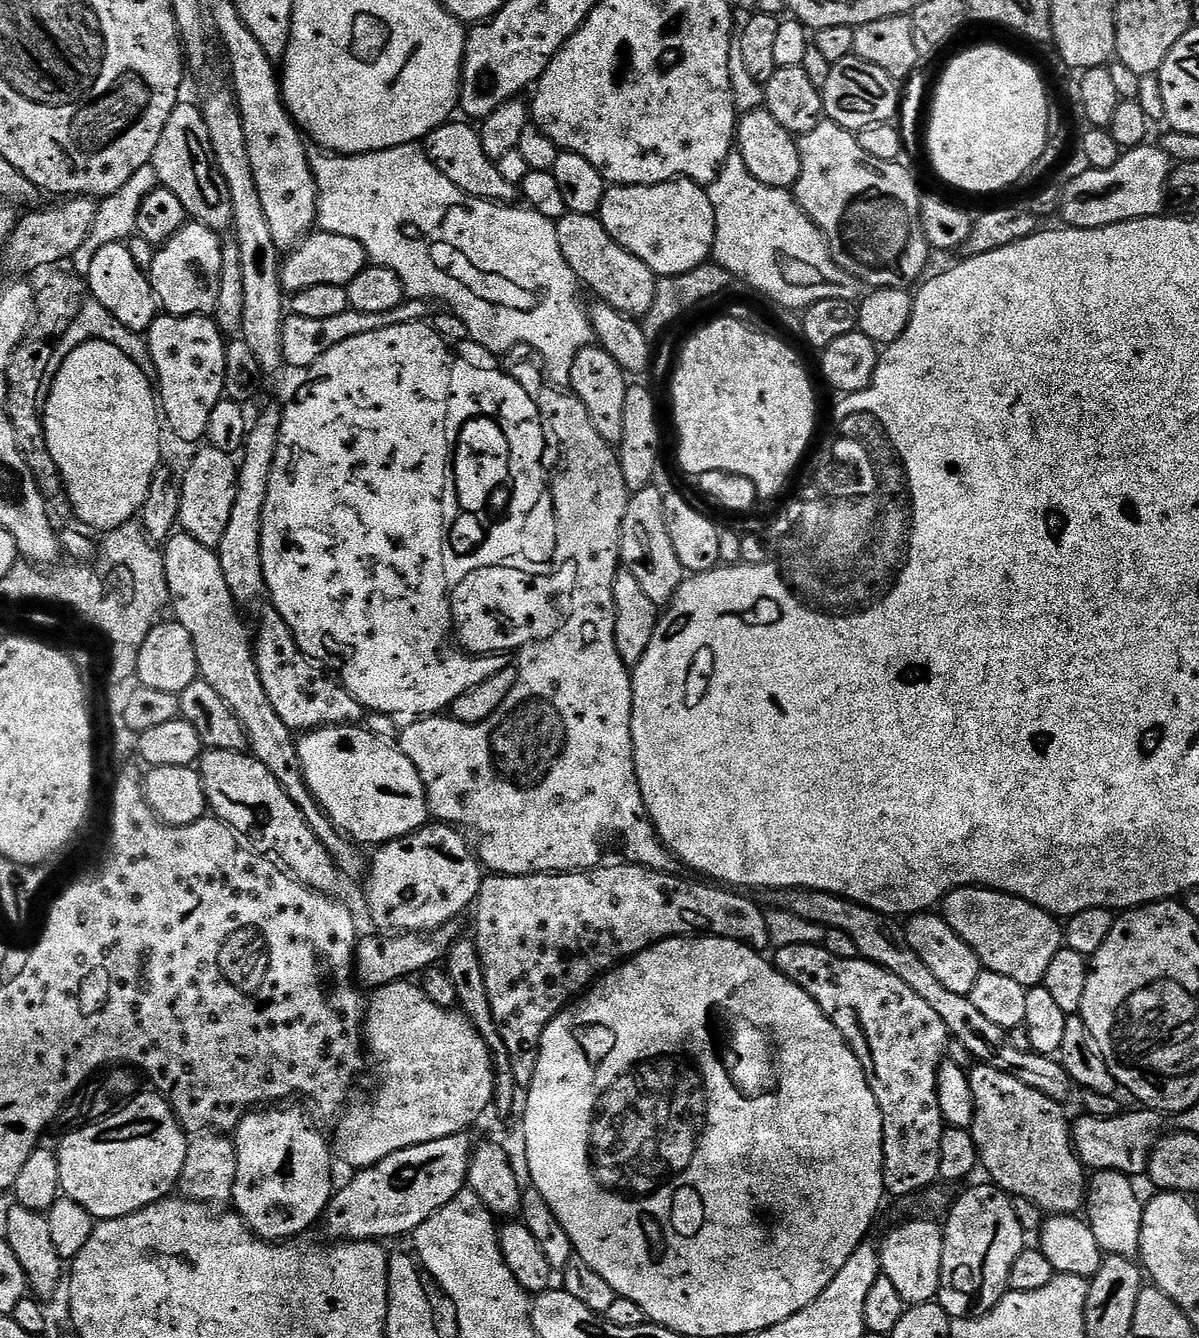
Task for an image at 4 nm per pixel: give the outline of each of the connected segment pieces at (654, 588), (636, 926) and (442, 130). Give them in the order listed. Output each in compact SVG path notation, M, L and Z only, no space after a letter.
M656 486L631 493L626 506L626 518L622 518L620 531L620 559L623 567L630 574L634 574L634 578L638 578L638 586L642 586L646 598L650 598L650 602L657 606L671 604L686 579L682 562L678 562L678 554L674 554L670 534L666 534L666 522L662 514L664 498L665 493L659 492Z
M619 863L609 868L597 866L582 872L539 876L488 874L481 879L480 895L474 905L474 939L486 978L486 994L490 994L490 1010L494 1014L498 1034L502 1034L502 1042L506 1042L512 1063L512 1079L517 1089L528 1089L534 1078L540 1039L548 1023L589 985L621 962L631 960L639 952L645 952L650 946L672 936L703 934L730 938L761 954L767 953L772 944L765 909L748 897L751 895L708 882L695 884L692 880L683 880L680 874L655 872L640 864Z
M449 122L438 126L438 130L434 130L422 141L423 150L430 162L434 162L434 166L438 166L438 170L442 170L442 174L446 174L446 178L450 178L450 182L458 186L458 190L474 198L493 200L496 204L515 203L520 196L519 189L517 185L502 178L502 174L498 174L496 161L491 160L482 150L479 131L471 123L456 123Z

